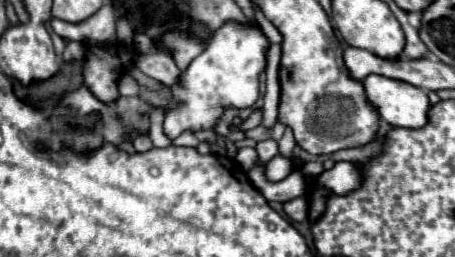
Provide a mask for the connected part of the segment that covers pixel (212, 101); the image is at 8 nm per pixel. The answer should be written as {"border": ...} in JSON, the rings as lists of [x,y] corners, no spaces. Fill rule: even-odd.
{"border":[[[227,21],[221,29],[213,33],[205,51],[191,61],[187,71],[181,73],[179,85],[171,87],[177,101],[181,101],[175,109],[165,109],[163,131],[169,139],[175,139],[185,129],[201,131],[213,129],[215,123],[223,115],[223,107],[253,107],[259,97],[259,73],[265,71],[265,51],[267,37],[259,27],[251,23],[235,23]]]}

